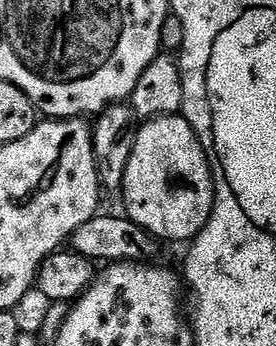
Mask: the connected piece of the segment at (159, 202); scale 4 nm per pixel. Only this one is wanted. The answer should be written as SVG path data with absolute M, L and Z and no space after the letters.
M183 115L155 116L153 120L145 120L137 127L134 150L130 154L130 162L126 162L123 196L123 211L128 219L140 228L145 228L157 241L190 242L204 229L214 206L216 183L212 180L212 165L202 142Z

